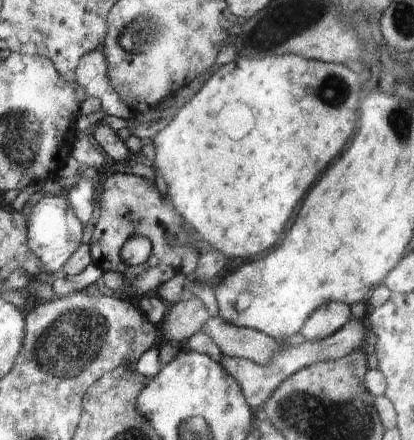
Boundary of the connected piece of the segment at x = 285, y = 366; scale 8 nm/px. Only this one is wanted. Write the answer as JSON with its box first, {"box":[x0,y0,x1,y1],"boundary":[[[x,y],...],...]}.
{"box":[219,318,368,411],"boundary":[[[350,318],[350,320],[338,332],[331,334],[328,338],[312,342],[306,341],[300,345],[283,344],[281,350],[275,354],[275,357],[268,364],[260,364],[250,359],[242,357],[231,357],[222,355],[219,363],[224,370],[236,379],[240,385],[246,402],[250,408],[260,411],[263,404],[270,398],[270,395],[295,372],[301,368],[311,365],[315,362],[335,361],[352,351],[356,351],[365,346],[366,331],[368,330],[365,320]]]}

